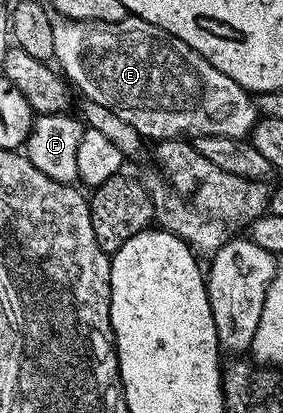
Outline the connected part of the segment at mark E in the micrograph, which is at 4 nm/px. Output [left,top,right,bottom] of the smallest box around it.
[52,16,258,140]

